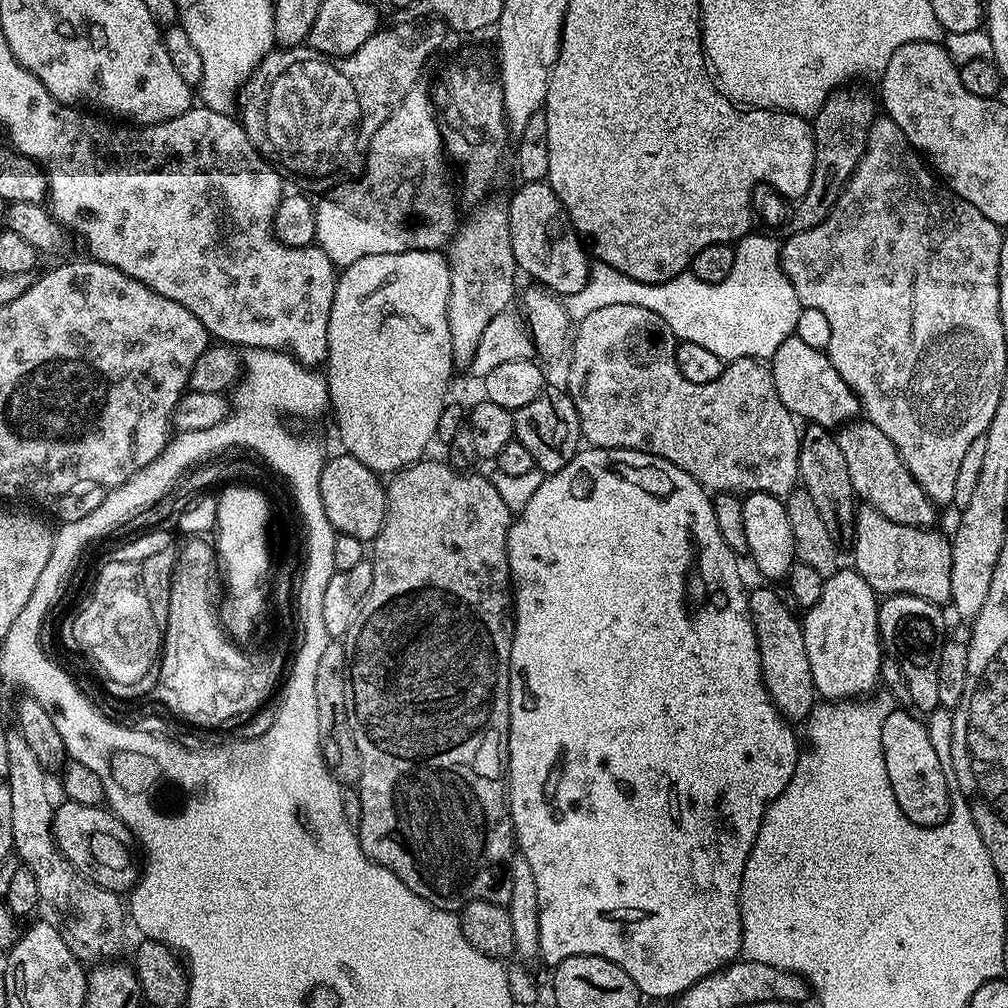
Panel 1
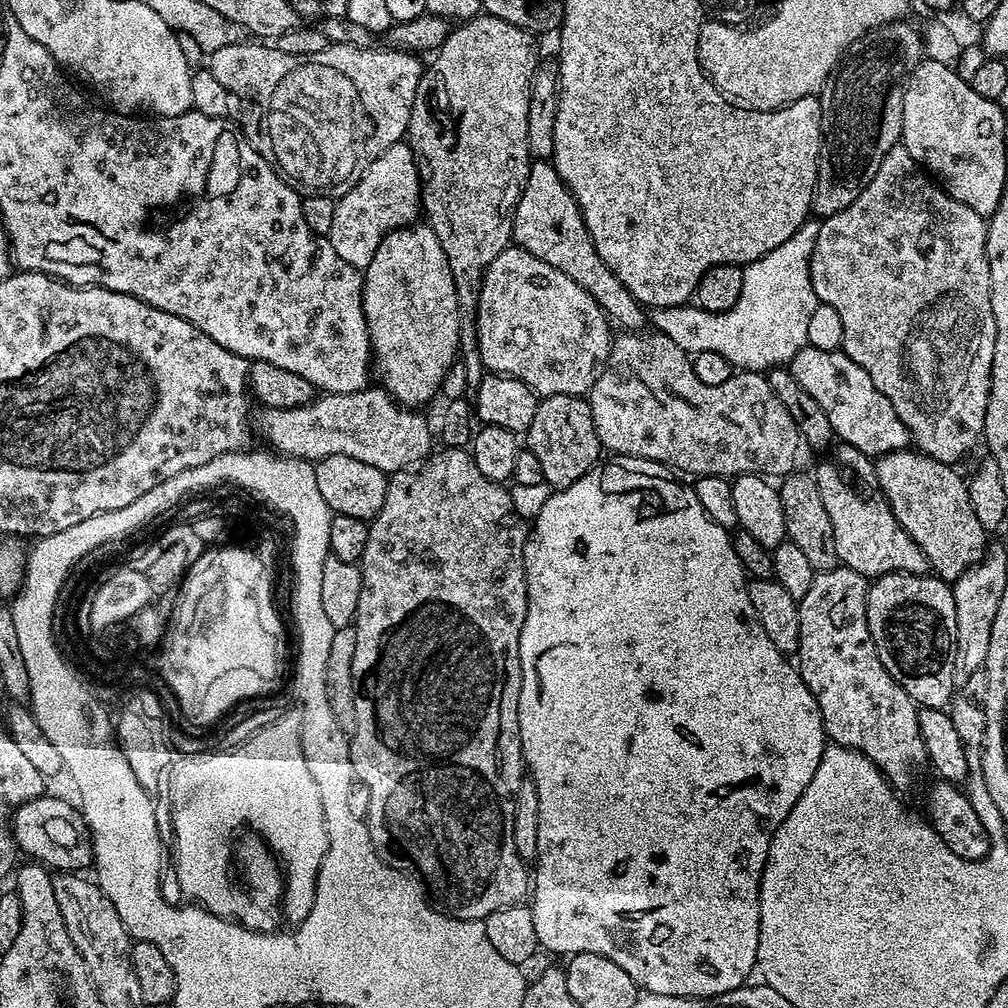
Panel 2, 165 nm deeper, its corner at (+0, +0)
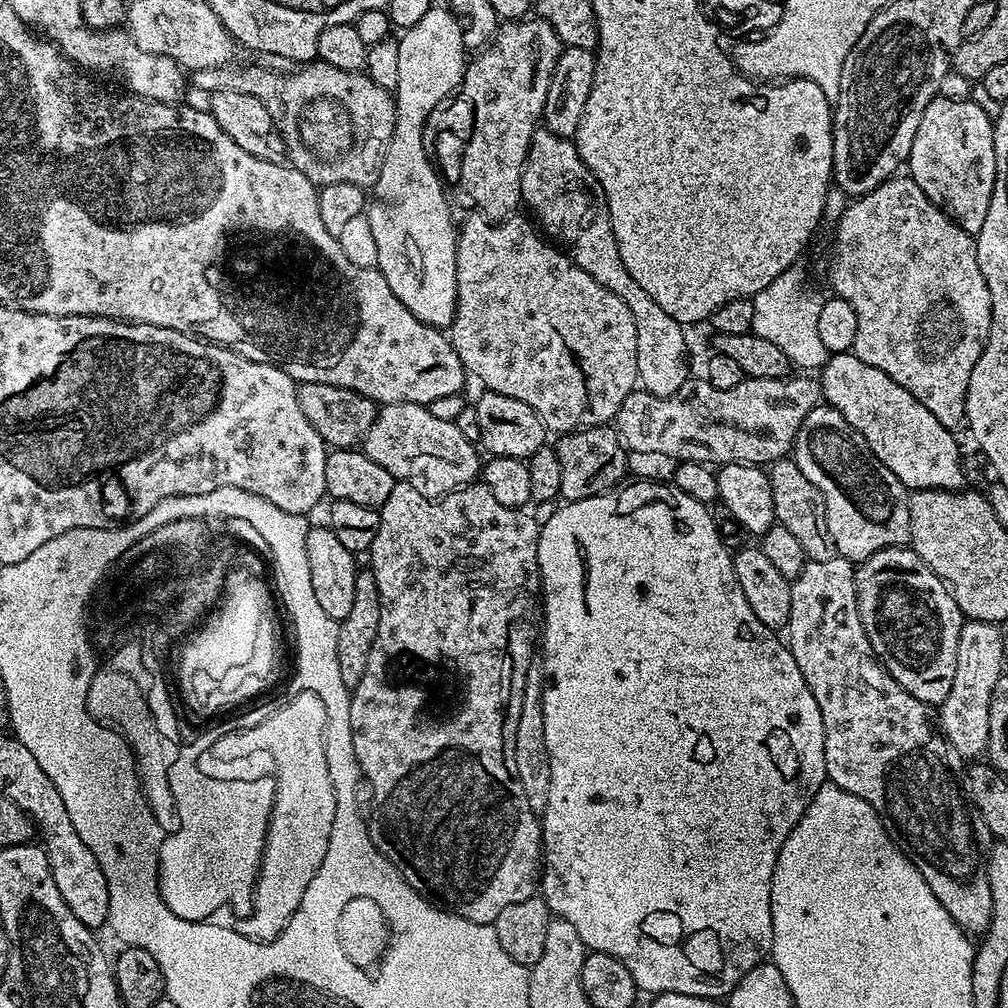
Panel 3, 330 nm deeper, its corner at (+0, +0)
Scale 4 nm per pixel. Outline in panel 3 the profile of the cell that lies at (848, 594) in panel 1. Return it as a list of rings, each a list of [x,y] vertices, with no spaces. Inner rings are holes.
[[[836,555],[826,558],[826,562],[809,560],[805,564],[802,574],[792,581],[787,632],[786,643],[794,654],[794,662],[798,662],[798,670],[802,670],[814,702],[822,710],[827,779],[846,790],[846,794],[862,798],[883,818],[892,841],[908,853],[910,862],[914,862],[930,890],[934,890],[934,898],[946,906],[959,929],[983,934],[992,922],[986,853],[993,843],[993,834],[969,799],[969,793],[960,789],[960,779],[963,781],[966,776],[964,757],[940,731],[933,713],[932,716],[928,713],[929,705],[911,696],[876,659],[858,614],[853,561]]]

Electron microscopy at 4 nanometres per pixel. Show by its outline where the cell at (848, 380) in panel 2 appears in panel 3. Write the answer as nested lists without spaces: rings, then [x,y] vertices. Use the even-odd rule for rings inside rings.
[[[850,351],[829,355],[824,367],[819,369],[818,379],[823,399],[831,408],[838,410],[838,414],[842,414],[842,418],[846,418],[846,422],[850,422],[850,426],[854,426],[854,430],[862,434],[862,438],[866,438],[874,458],[878,458],[878,462],[882,462],[882,466],[886,466],[886,470],[890,470],[890,474],[894,474],[894,478],[898,478],[898,482],[902,482],[905,488],[960,490],[965,487],[957,433],[942,426],[942,422],[938,422],[938,418],[934,418],[934,414],[930,414],[930,410],[926,410],[926,406],[922,406],[922,402],[918,402],[918,398],[914,398],[910,390],[898,386],[894,378],[882,374],[882,370],[874,370],[874,366],[866,366],[862,358]]]

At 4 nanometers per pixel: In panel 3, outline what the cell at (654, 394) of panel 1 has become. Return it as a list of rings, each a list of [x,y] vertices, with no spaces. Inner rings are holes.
[[[796,375],[782,380],[745,378],[732,390],[718,390],[706,380],[689,379],[682,390],[666,398],[637,390],[622,402],[614,427],[625,449],[633,453],[669,456],[672,462],[693,460],[709,466],[770,466],[793,451],[806,414],[822,400],[819,379]]]

